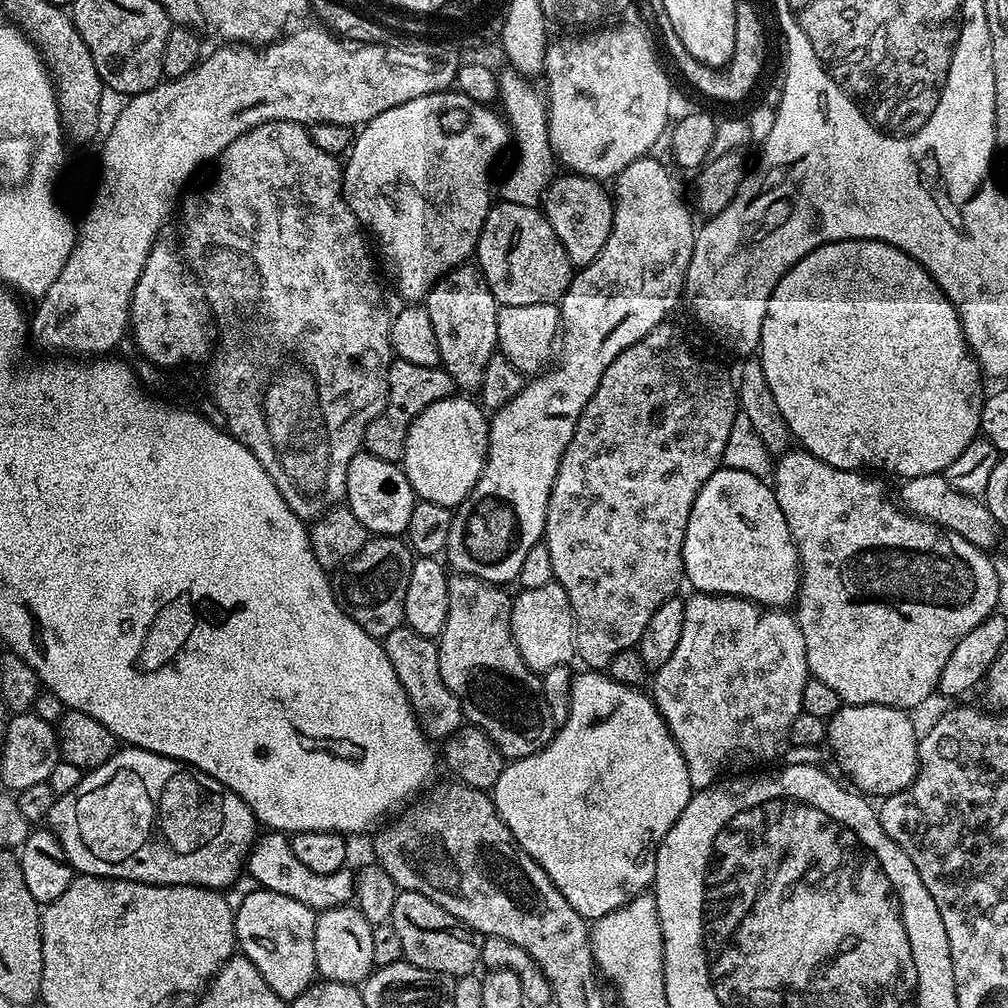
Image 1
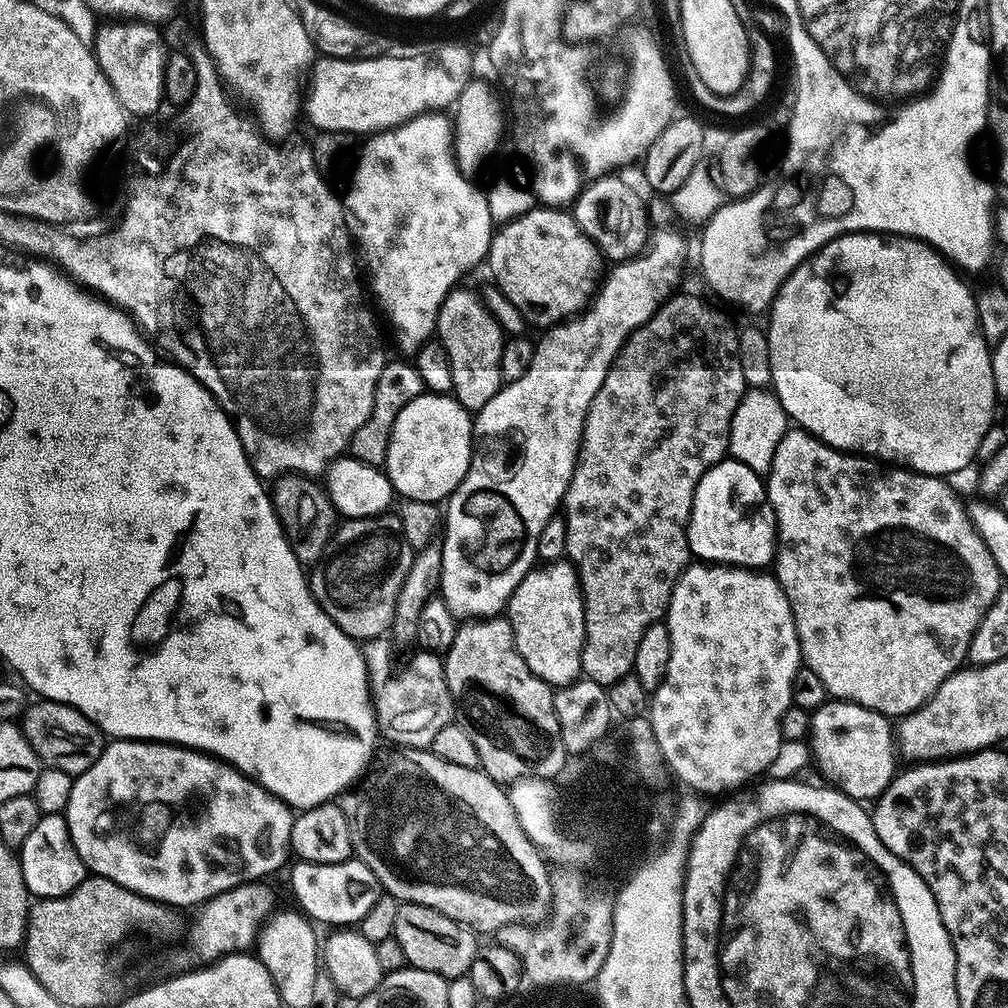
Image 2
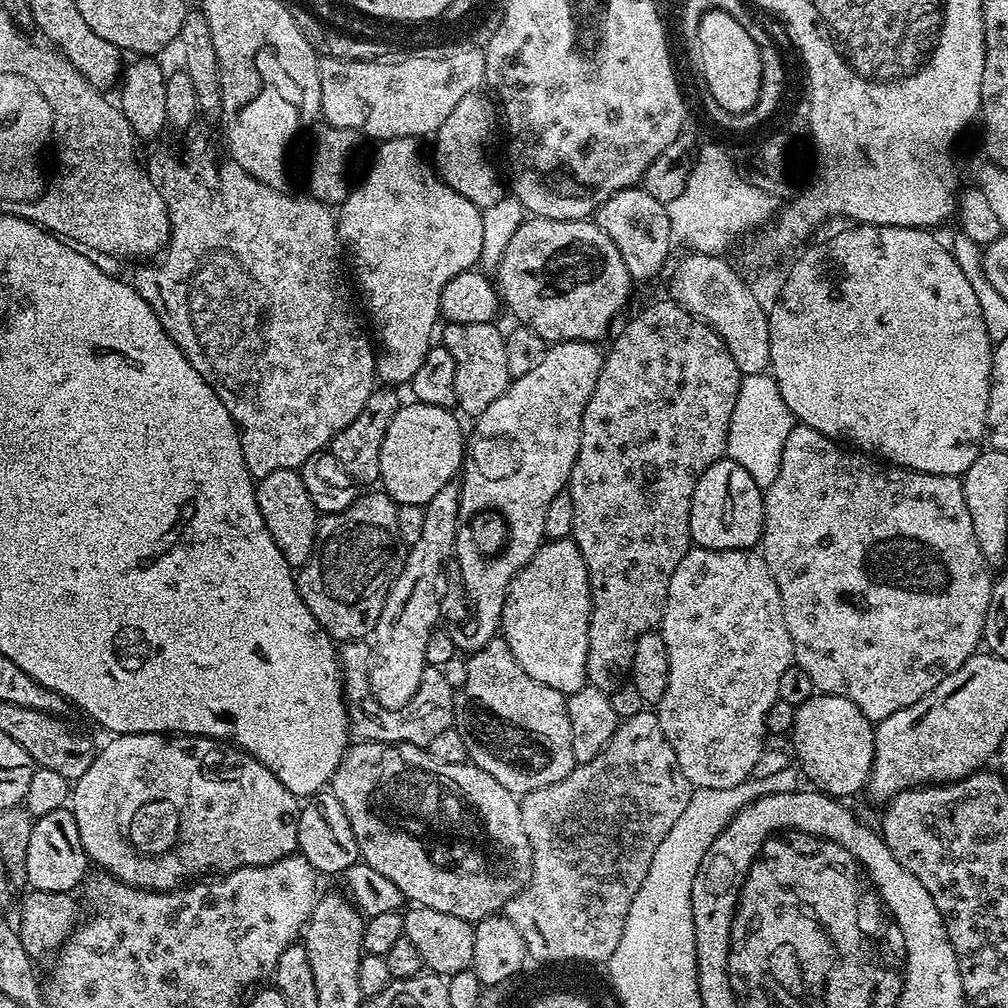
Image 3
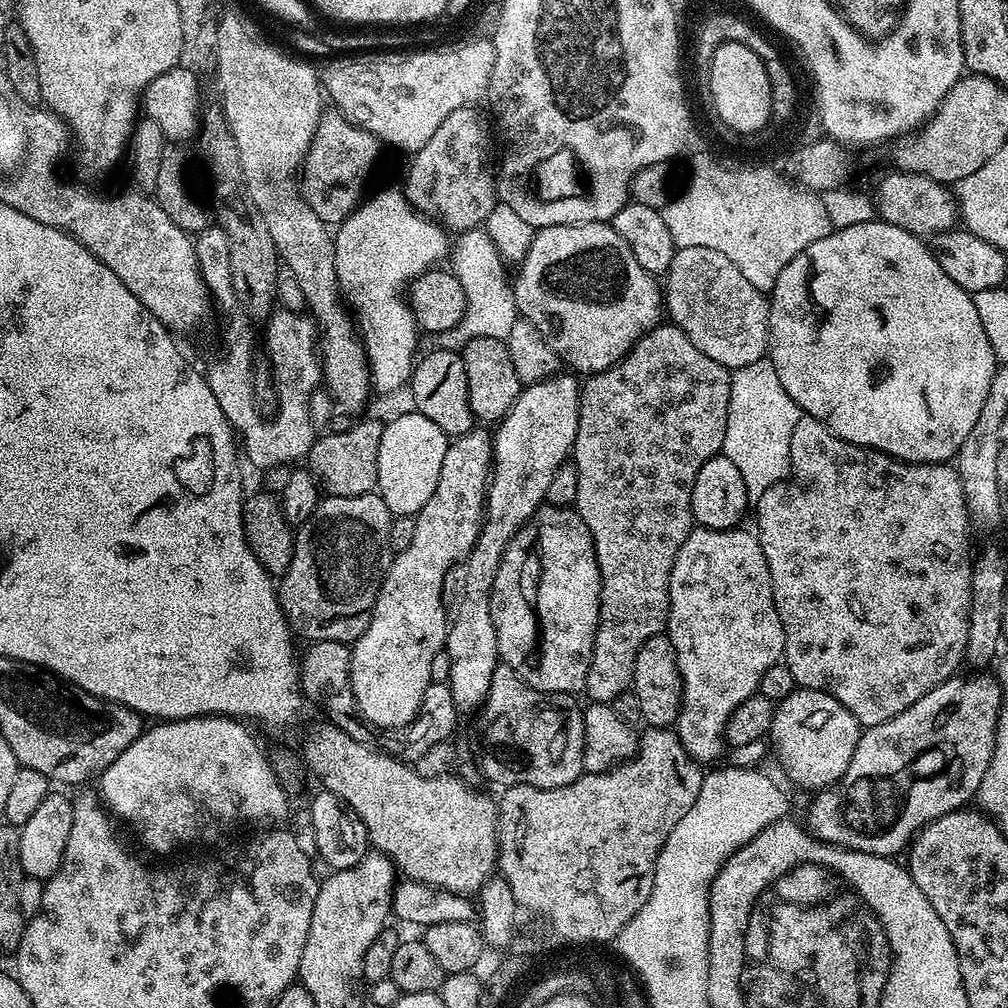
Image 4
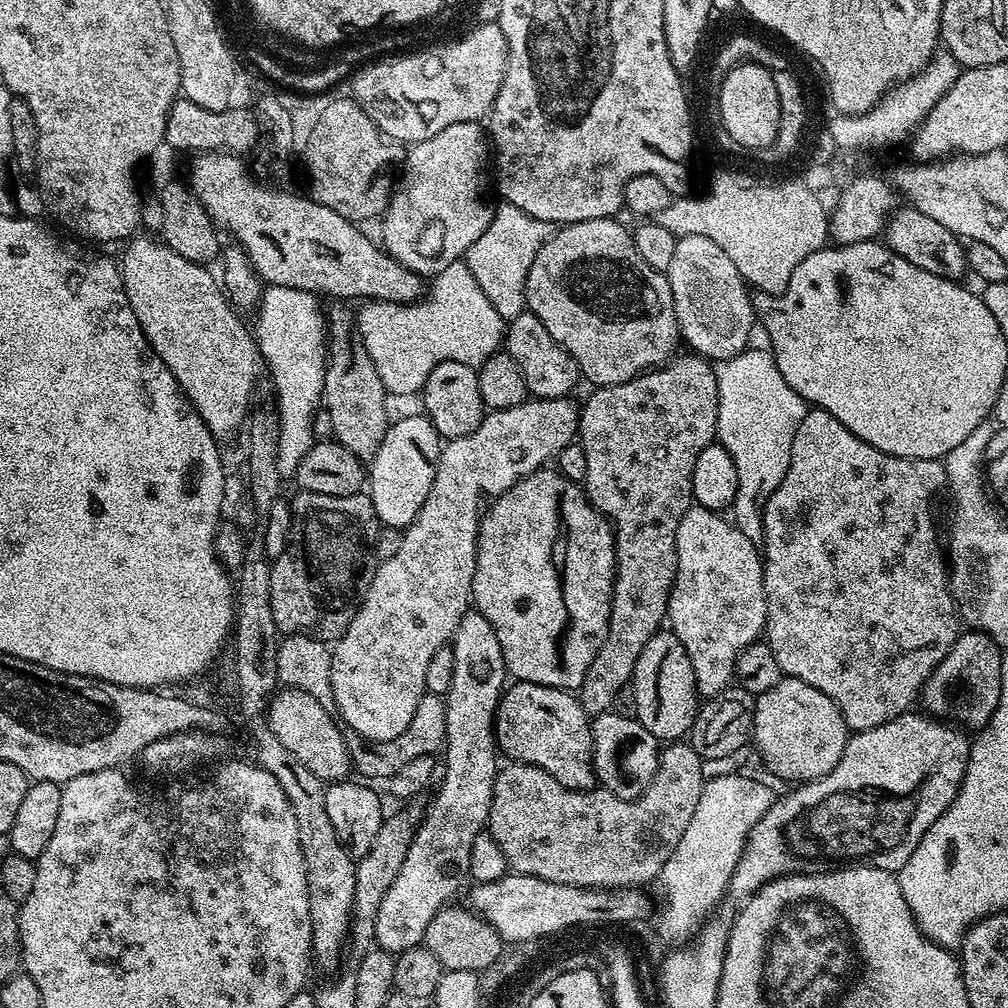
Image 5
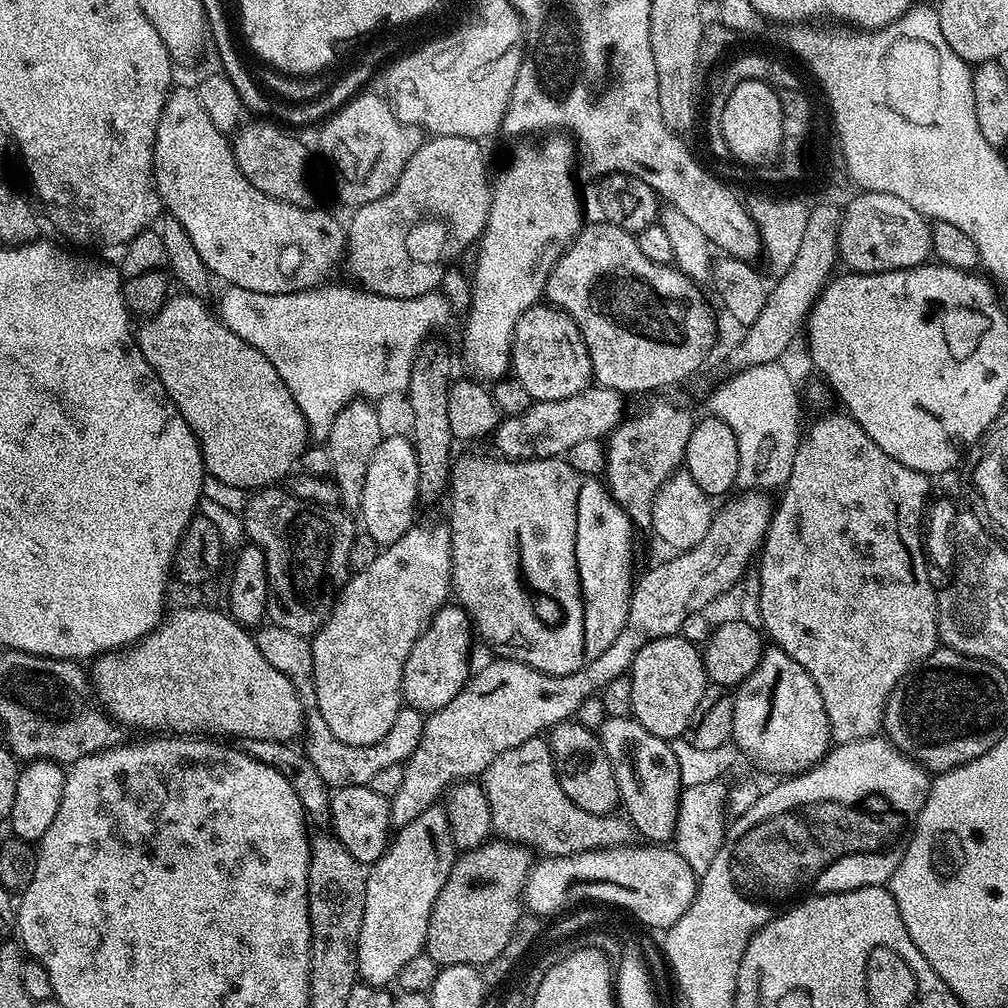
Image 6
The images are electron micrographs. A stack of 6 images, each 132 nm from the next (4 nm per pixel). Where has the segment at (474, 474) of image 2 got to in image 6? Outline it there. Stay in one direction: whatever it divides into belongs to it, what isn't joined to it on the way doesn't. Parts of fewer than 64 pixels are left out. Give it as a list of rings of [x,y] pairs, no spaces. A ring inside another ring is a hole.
[[[433,806],[399,829],[391,837],[384,857],[367,869],[365,910],[357,942],[357,970],[363,983],[391,985],[402,966],[425,951],[430,914],[457,855],[447,811]]]

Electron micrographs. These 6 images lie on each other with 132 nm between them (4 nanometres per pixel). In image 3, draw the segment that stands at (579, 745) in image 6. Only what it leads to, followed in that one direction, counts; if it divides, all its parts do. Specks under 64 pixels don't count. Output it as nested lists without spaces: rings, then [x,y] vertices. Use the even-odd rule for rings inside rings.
[[[502,638],[486,642],[486,646],[471,653],[467,660],[465,680],[455,689],[454,727],[462,734],[462,742],[466,742],[469,761],[486,770],[490,778],[502,782],[502,786],[518,798],[539,788],[554,786],[554,782],[562,782],[577,765],[574,746],[570,746],[568,696],[550,686],[542,686],[542,682],[534,682],[534,678],[518,666],[508,643]]]

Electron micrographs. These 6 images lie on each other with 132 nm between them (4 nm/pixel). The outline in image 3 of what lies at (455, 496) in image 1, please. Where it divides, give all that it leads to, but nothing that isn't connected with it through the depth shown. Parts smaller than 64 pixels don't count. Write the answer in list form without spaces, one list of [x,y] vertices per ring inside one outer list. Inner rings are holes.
[[[405,403],[396,411],[386,430],[380,455],[379,483],[397,505],[426,505],[442,486],[457,479],[466,455],[466,432],[460,429],[455,411],[411,403]]]

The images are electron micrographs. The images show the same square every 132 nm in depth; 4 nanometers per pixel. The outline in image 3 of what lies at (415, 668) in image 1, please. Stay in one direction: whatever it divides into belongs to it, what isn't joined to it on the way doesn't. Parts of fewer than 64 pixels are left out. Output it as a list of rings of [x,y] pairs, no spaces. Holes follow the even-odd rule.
[[[367,639],[349,640],[341,643],[338,648],[338,659],[342,673],[342,687],[344,689],[344,703],[348,705],[348,723],[353,737],[373,744],[413,744],[419,748],[427,748],[429,742],[442,730],[453,727],[456,711],[456,693],[454,684],[448,681],[447,671],[439,668],[425,667],[422,682],[410,702],[401,708],[384,708],[374,698],[370,686],[370,670],[372,669],[372,645]]]

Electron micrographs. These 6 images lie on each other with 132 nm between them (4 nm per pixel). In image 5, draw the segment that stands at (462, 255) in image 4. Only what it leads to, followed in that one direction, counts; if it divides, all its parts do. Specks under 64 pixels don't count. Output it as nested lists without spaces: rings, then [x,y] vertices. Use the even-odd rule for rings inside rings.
[[[463,259],[454,261],[436,275],[430,284],[430,296],[431,292],[432,300],[421,298],[414,304],[374,300],[365,303],[360,313],[355,313],[354,328],[358,339],[370,354],[370,362],[374,362],[374,370],[378,370],[378,378],[382,378],[385,390],[393,397],[412,396],[415,392],[417,395],[423,389],[426,378],[430,378],[430,370],[434,370],[438,362],[462,362],[479,369],[486,358],[501,351],[506,336],[505,321],[482,292]]]

